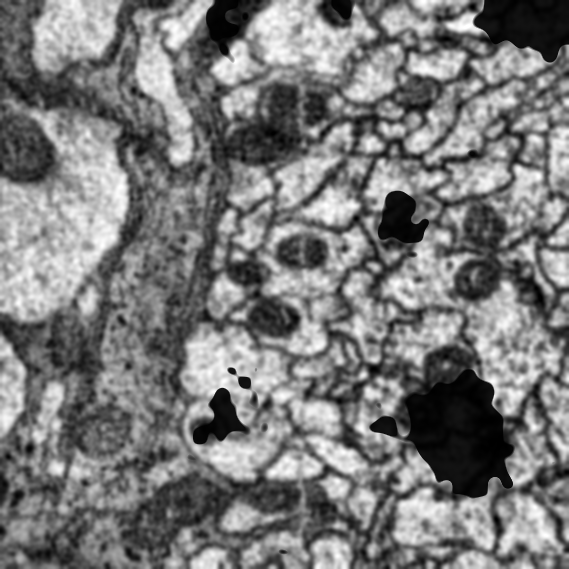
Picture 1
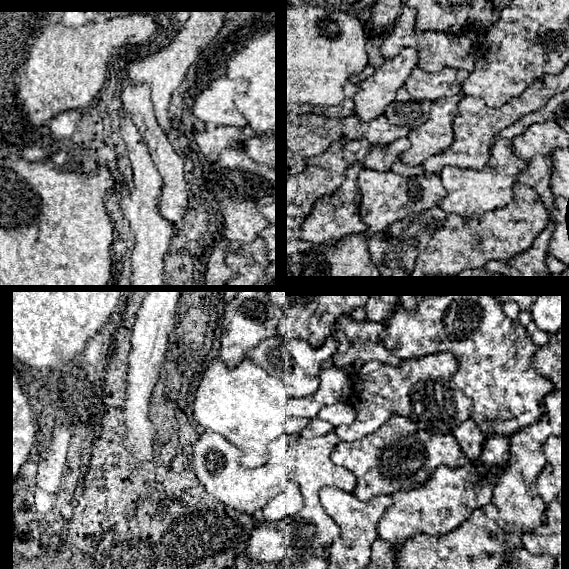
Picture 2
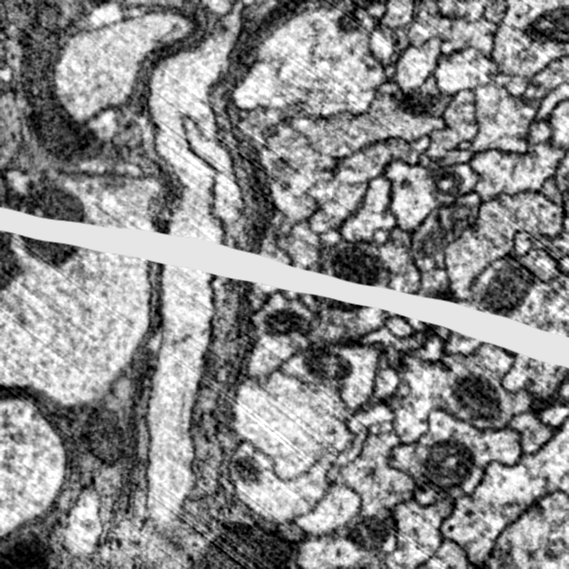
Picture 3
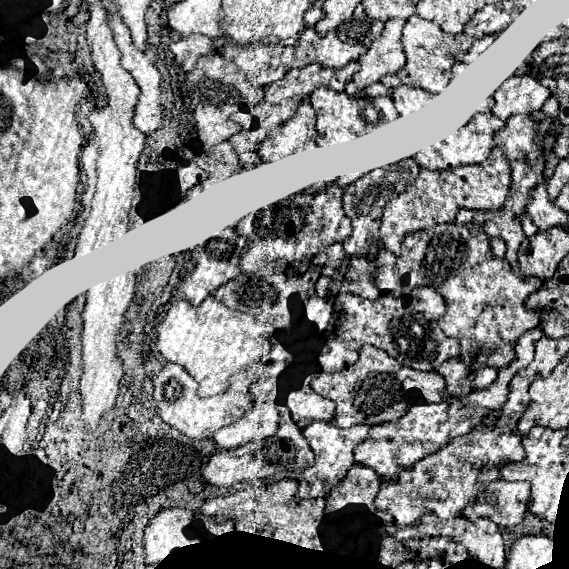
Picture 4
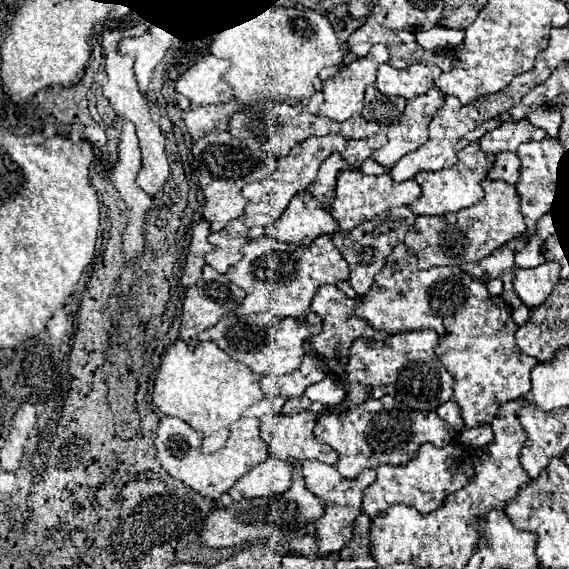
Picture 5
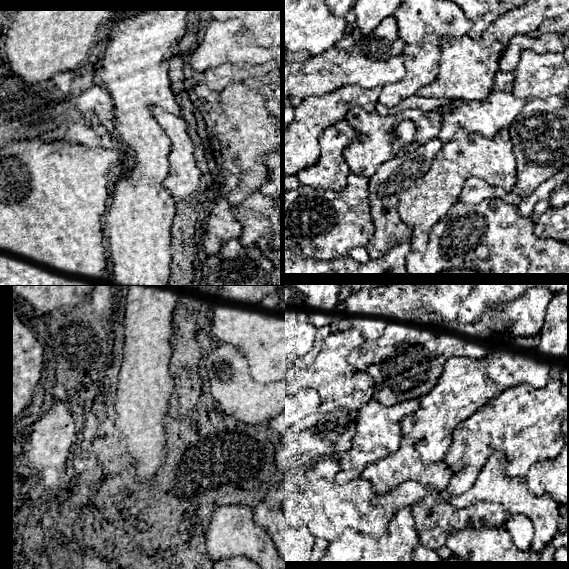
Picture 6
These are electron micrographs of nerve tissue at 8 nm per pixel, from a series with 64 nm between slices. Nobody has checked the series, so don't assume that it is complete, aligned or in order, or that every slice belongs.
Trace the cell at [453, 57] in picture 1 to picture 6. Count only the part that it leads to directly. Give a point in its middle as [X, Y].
[423, 18]

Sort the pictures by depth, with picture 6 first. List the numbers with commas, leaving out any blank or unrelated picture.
6, 3, 4, 2, 5, 1

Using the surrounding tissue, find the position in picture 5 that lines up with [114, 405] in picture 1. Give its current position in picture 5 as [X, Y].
[84, 423]

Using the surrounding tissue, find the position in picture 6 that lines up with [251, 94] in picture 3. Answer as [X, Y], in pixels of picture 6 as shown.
[205, 55]

